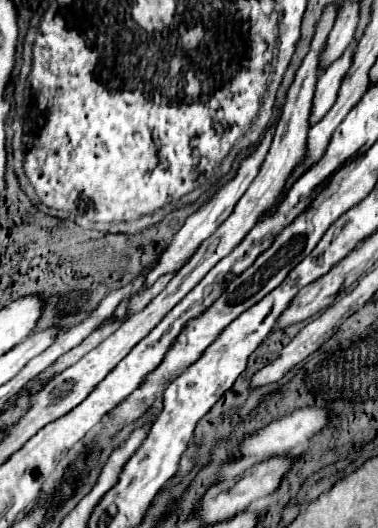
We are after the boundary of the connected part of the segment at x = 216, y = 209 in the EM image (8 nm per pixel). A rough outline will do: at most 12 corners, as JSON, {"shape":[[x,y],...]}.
{"shape":[[269,129],[255,153],[185,221],[147,273],[149,289],[179,271],[233,213],[269,151]]}

